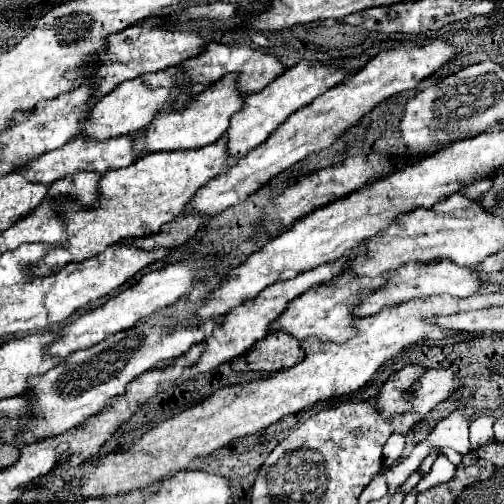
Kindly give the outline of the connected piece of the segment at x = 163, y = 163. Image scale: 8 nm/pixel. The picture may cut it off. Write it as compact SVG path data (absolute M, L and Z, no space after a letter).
M218 138L210 146L198 150L154 152L134 160L134 164L126 168L108 170L100 178L100 200L92 208L78 206L78 202L74 202L70 196L62 196L66 204L72 204L72 208L64 210L62 214L70 236L62 244L62 248L54 248L54 252L48 252L42 264L30 264L30 272L34 272L34 276L46 276L46 272L56 272L58 268L62 268L62 264L70 264L70 260L86 260L90 256L98 256L108 246L124 238L150 236L158 232L162 224L174 220L184 212L200 186L204 186L214 176L226 172L230 166L232 156L226 150L226 138Z

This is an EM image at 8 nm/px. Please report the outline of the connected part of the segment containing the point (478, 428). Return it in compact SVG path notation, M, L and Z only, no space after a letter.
M484 414L484 416L478 416L478 418L472 420L472 424L470 424L470 444L472 444L472 448L480 448L482 444L488 444L488 442L494 440L492 424L494 424L492 414Z

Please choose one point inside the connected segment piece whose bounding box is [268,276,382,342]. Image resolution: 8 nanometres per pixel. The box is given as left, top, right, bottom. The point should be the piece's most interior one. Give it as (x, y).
(325, 313)

